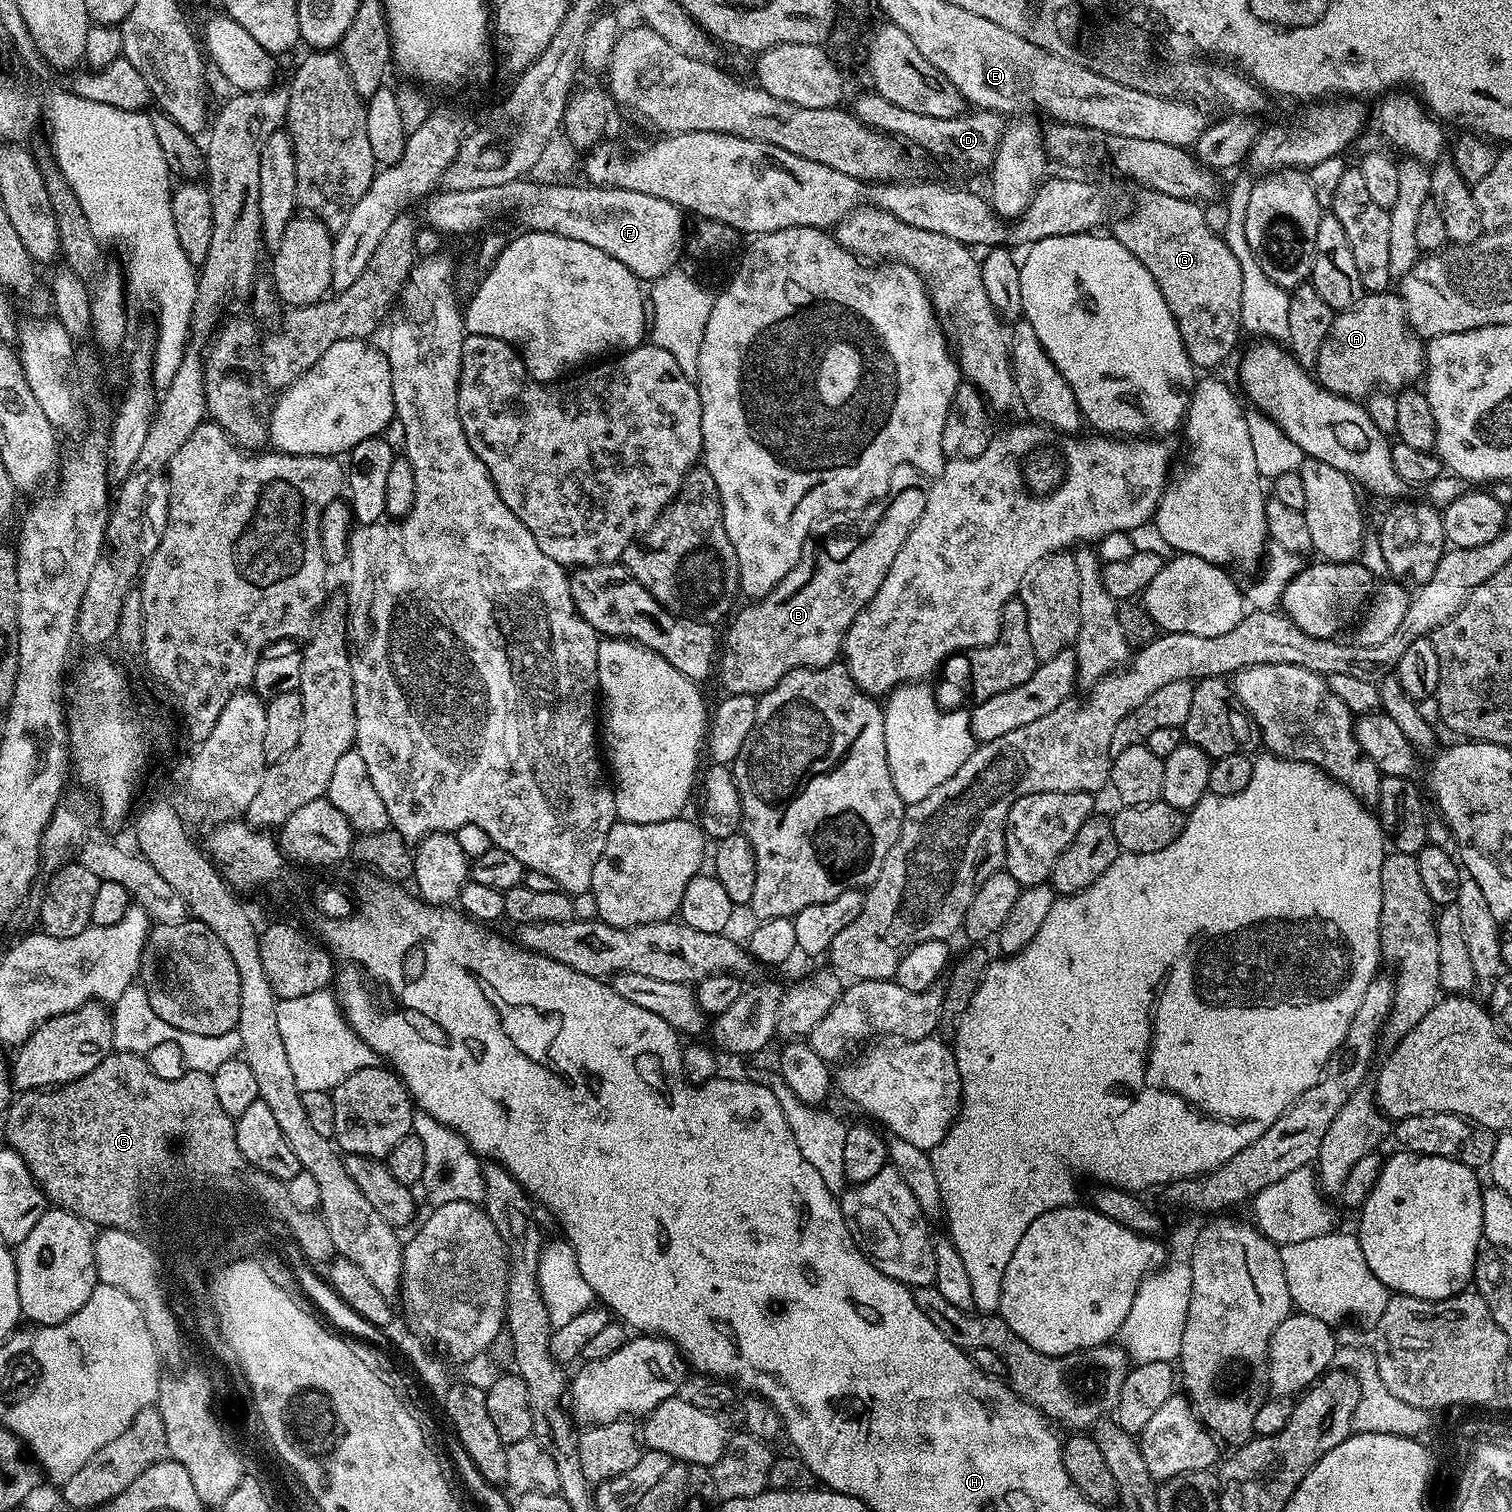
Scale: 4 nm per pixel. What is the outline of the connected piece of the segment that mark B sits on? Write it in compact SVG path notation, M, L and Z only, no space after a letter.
M894 466L888 483L888 495L881 496L876 503L868 505L855 518L849 519L852 520L849 524L844 524L845 513L831 513L826 520L828 529L824 536L832 540L832 549L824 548L824 540L819 534L808 536L794 570L790 570L790 574L786 574L786 578L782 578L782 582L778 582L778 586L771 588L765 596L749 603L752 604L749 608L742 609L740 613L737 611L731 617L732 625L728 628L728 637L725 640L723 637L722 655L718 660L718 676L720 672L720 680L725 688L723 691L759 697L778 686L778 682L782 682L782 678L794 670L825 668L827 664L837 663L854 618L858 618L874 594L878 594L878 586L882 586L886 570L890 570L898 550L902 550L902 542L906 542L914 522L918 522L926 506L929 487L929 477L923 476L914 466Z

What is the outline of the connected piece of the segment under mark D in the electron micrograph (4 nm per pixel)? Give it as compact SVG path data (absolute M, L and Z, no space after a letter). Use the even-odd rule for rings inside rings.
M874 92L857 98L853 113L867 126L884 131L899 139L910 140L926 151L950 160L956 167L970 172L987 171L1006 130L1005 117L987 110L961 113L954 118L931 118L930 115L916 114L914 111L902 110L892 102L887 102Z

